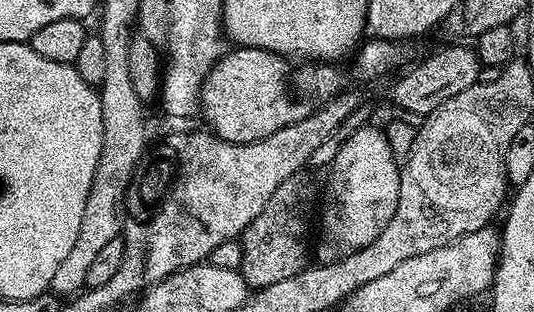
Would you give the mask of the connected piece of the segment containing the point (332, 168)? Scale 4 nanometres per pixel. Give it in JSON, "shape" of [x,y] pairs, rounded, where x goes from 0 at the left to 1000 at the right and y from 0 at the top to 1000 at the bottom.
{"shape":[[[685,404],[665,417],[627,494],[612,542],[616,606],[601,667],[601,772],[590,782],[590,821],[603,846],[618,846],[661,808],[680,801],[717,750],[740,660],[747,660],[751,545],[719,420]]]}

